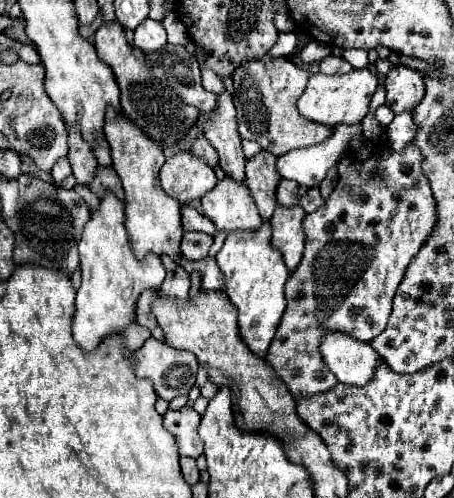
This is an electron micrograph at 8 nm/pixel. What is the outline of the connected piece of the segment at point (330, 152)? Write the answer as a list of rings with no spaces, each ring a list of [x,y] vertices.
[[[336,125],[330,139],[314,147],[300,147],[276,159],[276,171],[284,179],[292,179],[302,187],[316,187],[326,171],[338,163],[342,149],[362,133],[362,125]]]

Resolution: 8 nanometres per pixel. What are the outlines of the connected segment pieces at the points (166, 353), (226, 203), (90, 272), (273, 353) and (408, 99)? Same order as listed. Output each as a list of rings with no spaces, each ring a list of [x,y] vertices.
[[[154,337],[146,339],[146,343],[134,351],[134,371],[138,377],[148,377],[154,383],[154,391],[158,397],[172,401],[178,395],[188,395],[188,391],[196,383],[196,371],[198,371],[198,361],[192,353],[188,351],[178,351],[172,349],[168,343],[156,341]]]
[[[224,177],[212,191],[202,197],[204,215],[214,223],[216,233],[254,233],[262,227],[256,203],[248,195],[248,187],[230,177]]]
[[[106,193],[100,201],[98,211],[92,213],[84,227],[82,239],[78,243],[82,285],[76,295],[76,317],[72,333],[76,343],[94,351],[106,337],[120,335],[136,319],[136,301],[144,289],[158,289],[166,277],[166,269],[158,255],[150,255],[146,261],[134,257],[130,247],[130,237],[124,227],[124,203]]]
[[[366,139],[360,149],[354,149],[350,155],[340,159],[340,177],[334,191],[326,199],[326,205],[304,217],[302,227],[306,233],[306,251],[300,265],[286,281],[288,307],[282,315],[268,355],[264,357],[274,373],[286,383],[294,399],[308,399],[316,393],[326,393],[338,383],[338,379],[326,369],[324,359],[318,357],[318,347],[326,333],[342,331],[358,341],[372,341],[386,329],[398,283],[402,281],[408,263],[414,259],[436,225],[432,189],[422,173],[420,161],[422,155],[412,145],[400,153],[394,153],[386,139]]]
[[[394,65],[386,75],[386,105],[394,113],[412,111],[424,97],[424,75],[416,69]]]

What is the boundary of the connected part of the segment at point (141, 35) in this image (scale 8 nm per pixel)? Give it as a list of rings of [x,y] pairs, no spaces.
[[[146,19],[134,31],[134,47],[142,53],[154,53],[166,45],[166,31],[160,21]]]

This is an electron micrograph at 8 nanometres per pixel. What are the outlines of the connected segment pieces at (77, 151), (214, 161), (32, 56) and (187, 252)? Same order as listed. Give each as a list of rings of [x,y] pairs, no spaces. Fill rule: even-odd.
[[[76,127],[68,129],[68,145],[70,145],[70,153],[68,153],[68,161],[72,165],[72,173],[76,177],[78,185],[90,185],[90,179],[94,179],[94,171],[98,167],[96,157],[90,149],[90,145],[80,137],[80,131],[76,131]]]
[[[200,135],[194,145],[192,145],[192,153],[200,159],[204,159],[212,169],[216,169],[218,165],[218,153],[214,151],[214,147],[208,143],[208,139],[204,139],[204,135]]]
[[[14,41],[14,43],[12,43],[12,47],[14,47],[14,51],[18,51],[18,55],[20,55],[20,59],[22,59],[22,61],[26,61],[26,63],[40,63],[38,53],[36,53],[30,45],[22,45],[22,43]]]
[[[186,231],[182,239],[182,255],[188,261],[200,261],[208,257],[208,251],[214,243],[214,237],[200,231]]]

